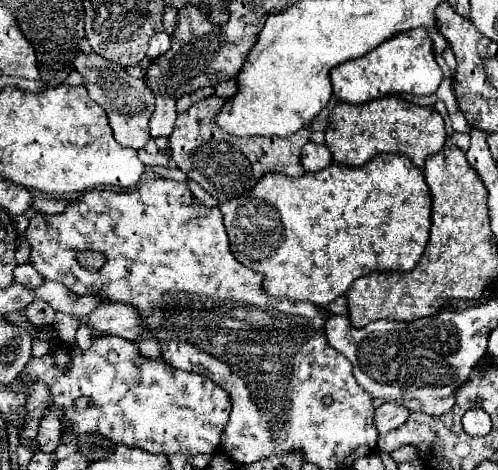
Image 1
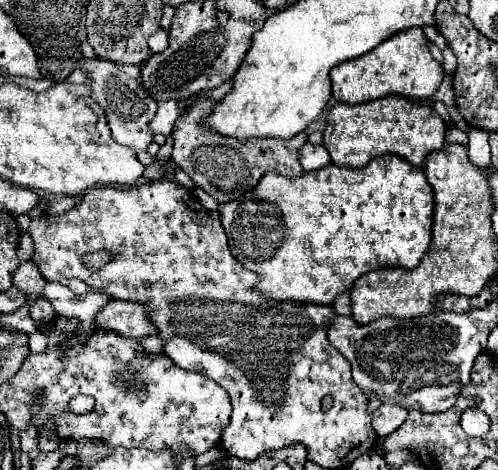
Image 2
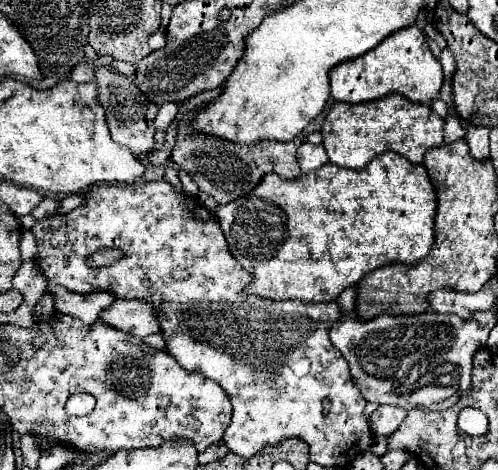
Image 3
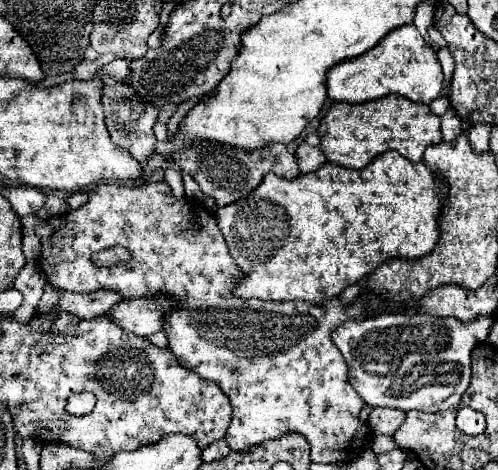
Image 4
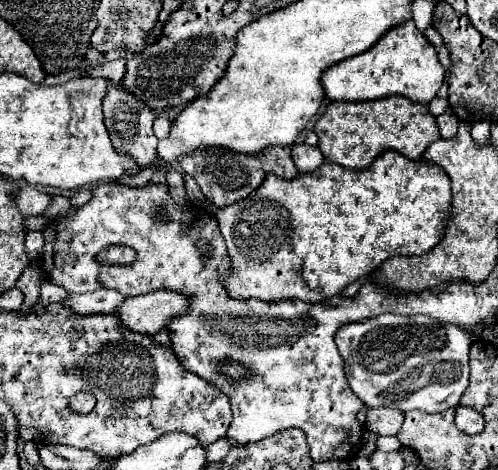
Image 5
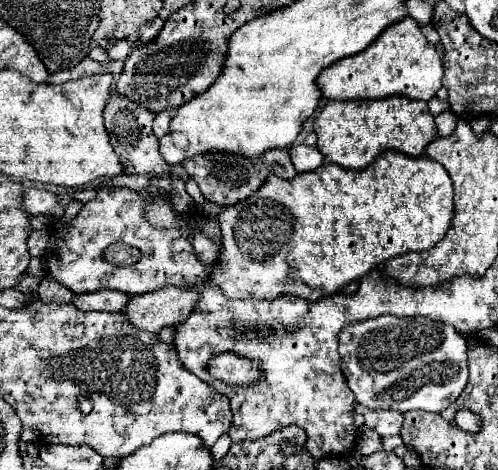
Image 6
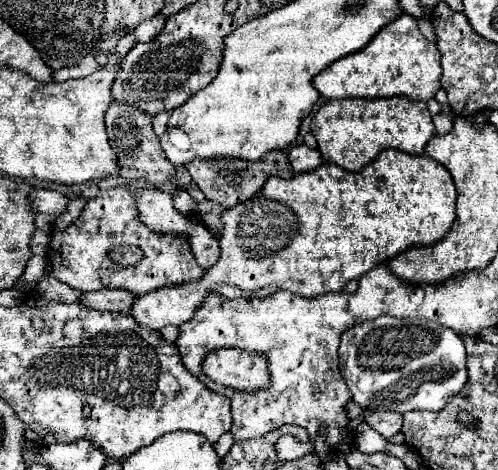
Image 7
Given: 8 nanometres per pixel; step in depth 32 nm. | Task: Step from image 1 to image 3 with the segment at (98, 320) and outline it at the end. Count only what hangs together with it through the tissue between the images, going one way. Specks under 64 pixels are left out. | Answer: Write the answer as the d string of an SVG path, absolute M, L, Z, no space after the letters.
M114 300L100 312L98 320L136 338L160 332L152 306L144 304L142 300Z

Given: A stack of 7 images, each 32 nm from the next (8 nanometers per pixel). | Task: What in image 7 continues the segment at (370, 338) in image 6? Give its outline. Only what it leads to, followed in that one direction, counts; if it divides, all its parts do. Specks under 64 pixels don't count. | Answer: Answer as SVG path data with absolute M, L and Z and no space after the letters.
M380 316L368 322L360 322L348 328L346 332L342 332L342 342L338 352L346 354L346 358L340 360L340 372L344 374L344 380L354 396L354 402L368 410L438 412L464 388L468 380L464 342L460 334L456 334L452 328L446 328L442 324L432 324L432 328L426 328L426 326L406 328L404 320L400 318Z

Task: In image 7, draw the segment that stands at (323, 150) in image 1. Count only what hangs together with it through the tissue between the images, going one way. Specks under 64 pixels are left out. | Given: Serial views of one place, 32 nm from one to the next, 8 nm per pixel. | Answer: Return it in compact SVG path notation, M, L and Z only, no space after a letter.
M306 144L292 146L288 150L288 158L290 158L294 172L310 172L322 164L322 154L314 148L308 148Z

